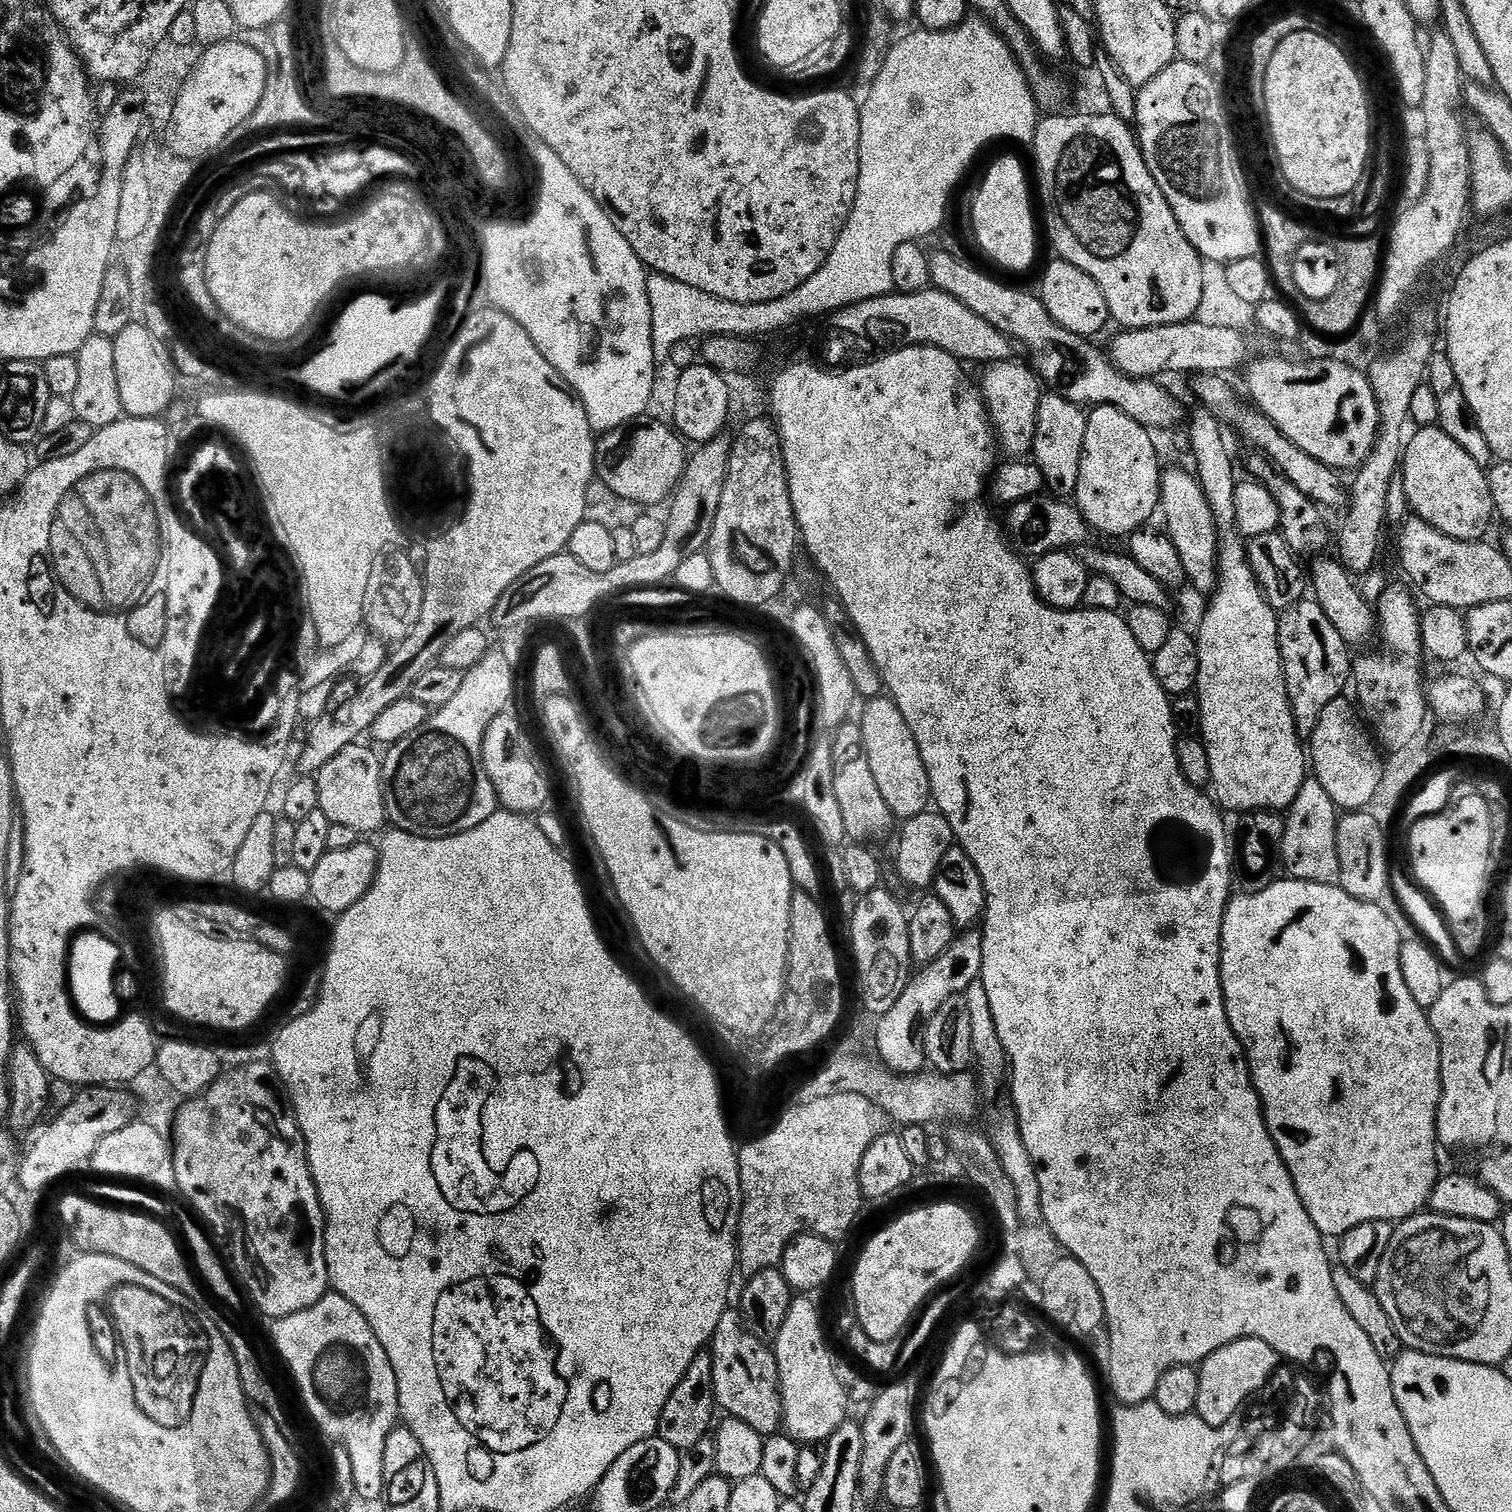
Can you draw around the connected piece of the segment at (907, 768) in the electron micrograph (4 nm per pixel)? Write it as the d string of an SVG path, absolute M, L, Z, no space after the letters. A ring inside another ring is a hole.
M891 698L870 700L863 707L864 713L858 717L858 723L866 758L870 758L870 771L874 773L874 782L878 782L878 790L882 790L882 798L886 798L886 806L890 806L893 817L901 821L929 811L932 799L930 778L926 774L918 742L910 726L906 726L906 718L902 718L902 710L898 710Z

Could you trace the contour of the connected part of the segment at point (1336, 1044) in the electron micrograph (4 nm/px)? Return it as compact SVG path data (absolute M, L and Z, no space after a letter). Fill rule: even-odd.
M1277 878L1272 881L1270 886L1266 886L1266 890L1261 892L1246 892L1233 895L1232 899L1228 901L1228 909L1222 922L1220 981L1224 991L1224 1005L1226 1006L1228 1021L1234 1030L1234 1034L1240 1039L1241 1046L1244 1047L1244 1056L1248 1060L1248 1069L1252 1075L1256 1092L1260 1096L1260 1104L1264 1107L1264 1121L1270 1130L1272 1141L1276 1143L1276 1149L1280 1152L1280 1157L1284 1159L1286 1166L1290 1170L1292 1181L1298 1190L1298 1198L1302 1198L1302 1206L1306 1206L1306 1214L1310 1214L1310 1222L1314 1222L1316 1229L1325 1238L1331 1238L1331 1236L1333 1238L1342 1237L1350 1230L1354 1230L1354 1226L1362 1226L1362 1222L1378 1222L1379 1220L1399 1222L1401 1220L1409 1220L1412 1216L1425 1211L1430 1194L1434 1190L1438 1179L1438 1171L1436 1172L1436 1148L1438 1149L1436 1115L1438 1114L1440 1095L1442 1094L1440 1043L1434 1034L1431 1022L1428 1021L1427 1011L1422 1006L1418 1006L1418 1002L1414 1002L1409 988L1406 987L1406 978L1402 978L1402 962L1400 961L1402 935L1400 936L1399 930L1396 929L1395 922L1380 907L1379 903L1370 900L1359 900L1350 894L1346 894L1346 890L1339 886L1302 882L1301 880L1293 880L1291 878Z

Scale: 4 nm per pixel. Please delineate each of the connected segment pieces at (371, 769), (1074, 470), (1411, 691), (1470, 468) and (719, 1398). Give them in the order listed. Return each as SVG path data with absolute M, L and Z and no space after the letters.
M364 742L346 746L346 750L330 758L330 762L326 762L314 776L322 814L326 814L332 824L351 826L362 834L379 833L386 824L382 760L379 755L376 757L377 749L372 748L367 748Z
M1058 392L1041 395L1031 455L1042 470L1047 491L1057 498L1071 497L1078 486L1087 425L1088 412L1081 405L1070 402Z
M1388 588L1385 590L1384 593L1381 594L1380 601L1378 601L1378 602L1375 601L1374 611L1376 613L1376 623L1378 625L1378 640L1379 640L1379 643L1381 643L1381 642L1384 643L1384 649L1382 649L1381 652L1365 651L1363 654L1360 654L1360 655L1365 654L1365 656L1358 657L1356 660L1356 665L1354 665L1352 668L1352 660L1350 657L1348 657L1348 655L1350 655L1350 652L1349 652L1349 649L1345 645L1344 639L1342 638L1342 634L1338 634L1338 630L1334 630L1334 626L1330 626L1330 618L1326 618L1326 614L1322 614L1322 606L1318 606L1316 604L1315 599L1305 598L1305 599L1299 600L1299 602L1297 602L1297 604L1295 604L1294 606L1290 606L1289 608L1283 609L1282 615L1279 617L1279 622L1280 622L1280 653L1282 654L1282 662L1284 663L1284 677L1286 678L1286 686L1288 687L1288 697L1290 698L1290 702L1292 703L1292 713L1294 714L1294 718L1296 719L1296 728L1300 732L1301 737L1304 737L1304 738L1311 737L1313 730L1315 730L1315 728L1316 728L1316 724L1320 721L1320 715L1322 714L1322 710L1326 710L1326 706L1330 706L1330 702L1334 702L1335 700L1341 699L1341 697L1343 697L1345 695L1344 687L1347 686L1348 675L1350 675L1352 672L1353 678L1356 679L1356 696L1357 697L1355 696L1355 699L1358 701L1359 711L1362 713L1363 719L1366 721L1367 727L1370 729L1377 745L1379 745L1379 747L1381 749L1383 749L1383 751L1385 753L1391 754L1394 752L1398 752L1398 751L1402 750L1403 747L1408 747L1412 743L1414 743L1414 741L1421 739L1422 732L1420 732L1420 731L1423 730L1424 723L1426 723L1427 720L1430 720L1430 709L1428 707L1428 694L1426 691L1426 679L1424 680L1424 664L1426 665L1426 657L1424 654L1424 647L1422 646L1422 634L1420 633L1420 616L1418 615L1418 608L1417 608L1417 612L1416 612L1415 606L1412 605L1412 596L1410 593L1407 592L1406 589L1404 589L1404 588Z
M1438 426L1416 428L1413 433L1407 441L1402 461L1406 498L1409 499L1411 511L1452 539L1483 541L1488 536L1488 527L1494 521L1487 471L1480 468L1478 462L1474 462L1474 458L1470 458L1470 454L1466 454L1466 450L1462 450L1462 446L1458 446L1458 442L1454 442L1454 438L1450 438L1450 434L1446 434Z
M732 1306L725 1308L722 1318L718 1318L718 1330L712 1335L710 1351L717 1405L723 1411L725 1408L731 1419L754 1426L760 1436L777 1435L784 1423L784 1407L775 1351L745 1326L739 1311Z

